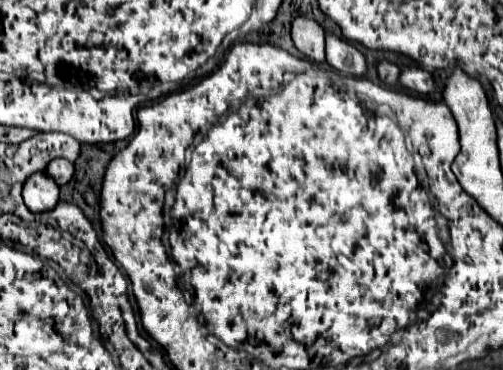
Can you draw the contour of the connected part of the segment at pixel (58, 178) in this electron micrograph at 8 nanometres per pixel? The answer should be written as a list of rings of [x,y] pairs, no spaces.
[[[55,159],[45,171],[57,185],[65,185],[73,177],[73,163],[67,159]]]

